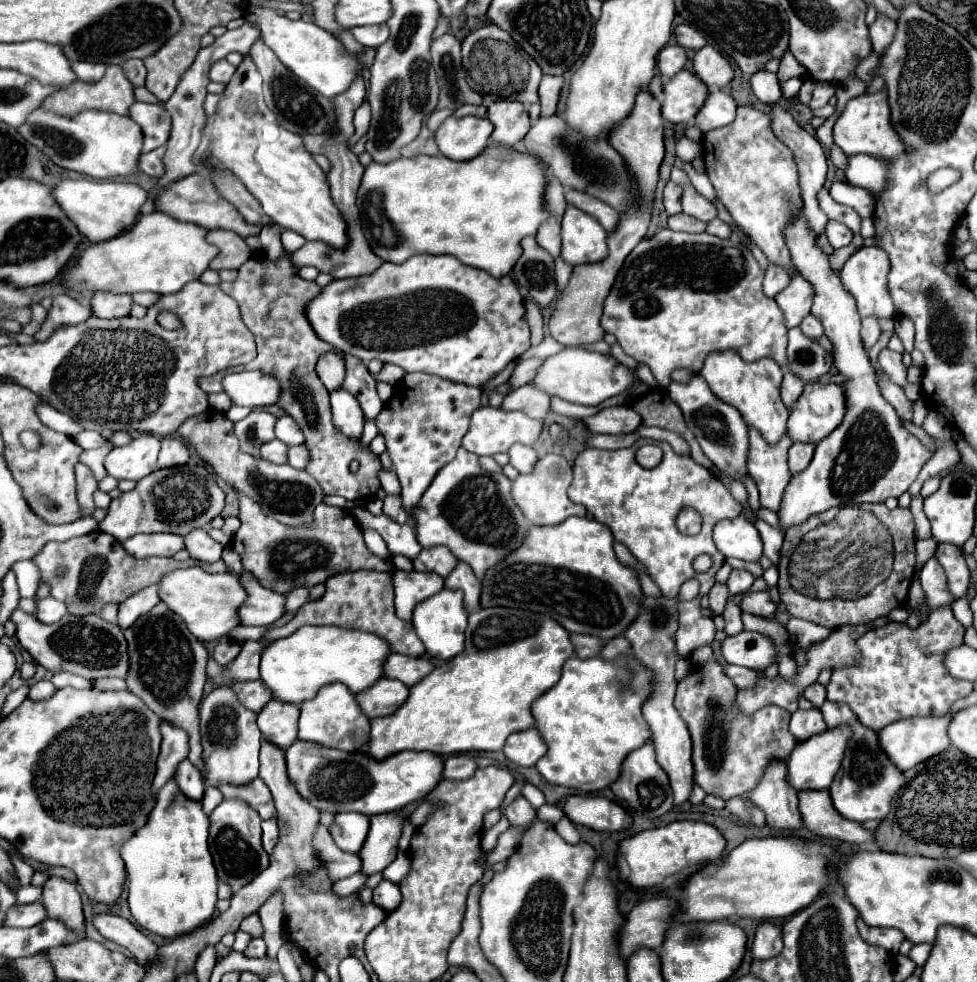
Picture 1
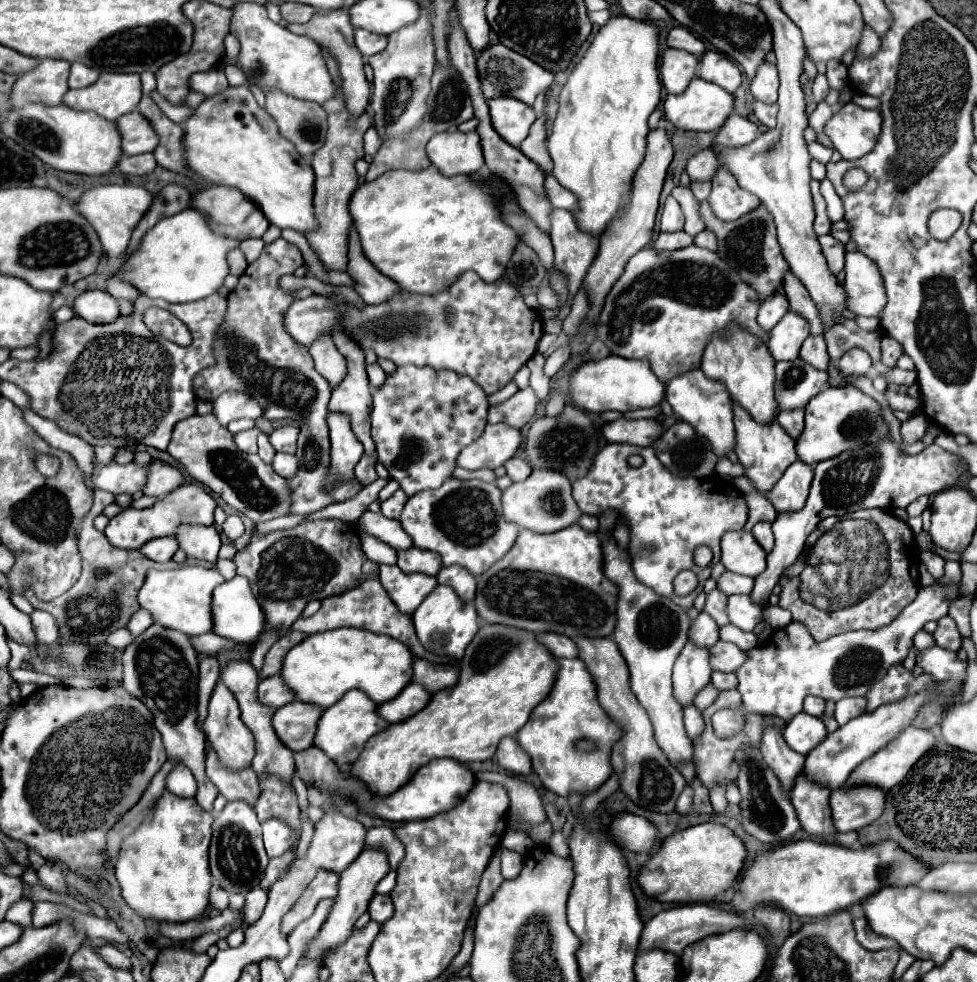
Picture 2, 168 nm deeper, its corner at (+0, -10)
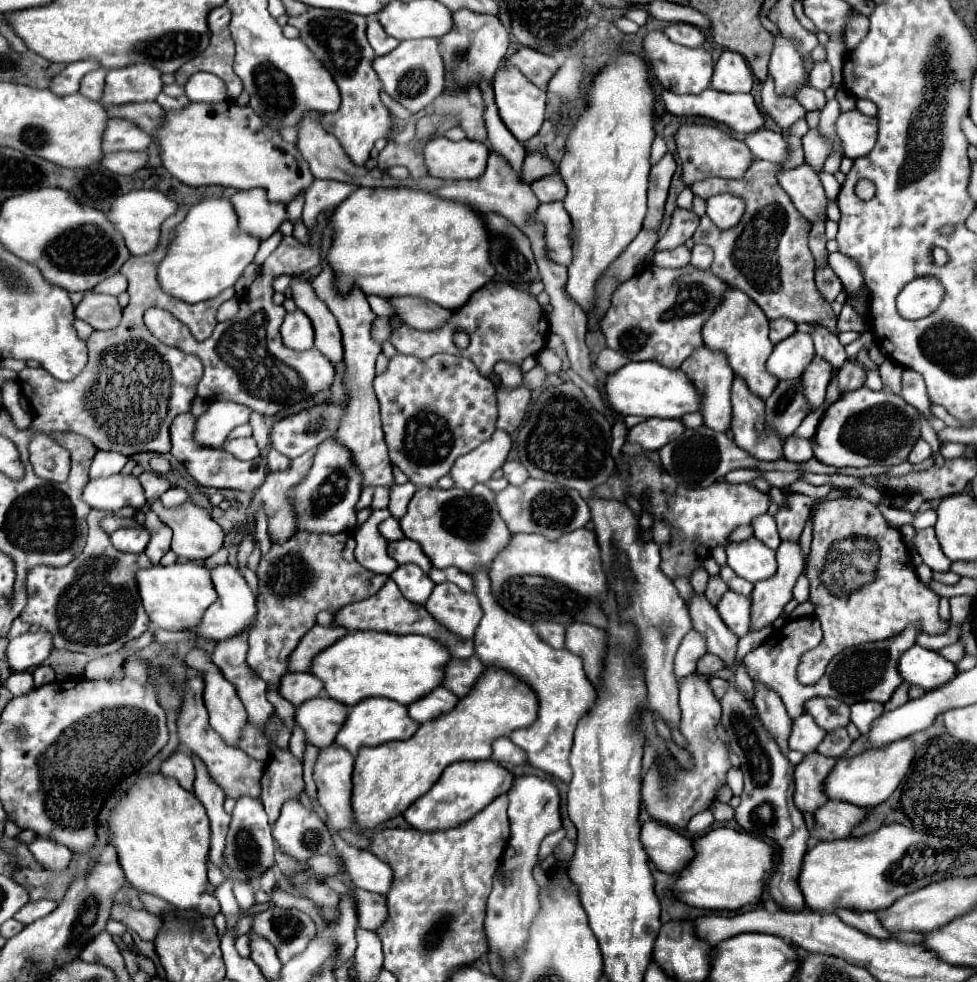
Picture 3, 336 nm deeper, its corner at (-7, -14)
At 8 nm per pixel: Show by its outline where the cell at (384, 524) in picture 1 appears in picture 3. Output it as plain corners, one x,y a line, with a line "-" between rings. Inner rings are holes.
390,516
388,520
384,520
384,522
380,522
378,530
380,530
380,534
382,534
386,540
398,540
398,538
404,538
398,520
392,518
392,516

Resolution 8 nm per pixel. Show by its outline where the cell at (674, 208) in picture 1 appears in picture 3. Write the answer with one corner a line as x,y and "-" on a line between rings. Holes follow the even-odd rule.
676,208
672,214
672,224
670,228
664,232
664,236
658,240
654,252
662,252
662,250
674,250
678,246
682,246
688,238
692,238
696,226
698,226
698,216
690,210
682,210

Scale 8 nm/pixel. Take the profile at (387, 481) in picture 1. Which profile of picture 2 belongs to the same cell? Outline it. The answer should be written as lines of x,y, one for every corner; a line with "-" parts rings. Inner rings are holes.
363,454
361,460
355,466
355,476
363,486
367,486
367,484
371,484
371,482
375,482
379,478
377,472
375,472
375,460
377,460
377,456

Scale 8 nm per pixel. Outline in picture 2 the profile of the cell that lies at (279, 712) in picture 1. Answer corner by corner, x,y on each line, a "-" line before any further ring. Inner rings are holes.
291,702
289,706
281,706
275,716
273,716
273,728
275,728
275,734
277,738
293,752
299,752
299,750
305,750
313,744
313,736
315,736
315,722
319,720
319,714
323,710
319,710
317,706
311,706
311,704
305,704
305,702

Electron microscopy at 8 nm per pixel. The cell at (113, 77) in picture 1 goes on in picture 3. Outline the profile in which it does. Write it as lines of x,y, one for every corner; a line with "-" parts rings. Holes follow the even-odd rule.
132,64
108,70
102,104
150,102
162,90
162,72
150,64

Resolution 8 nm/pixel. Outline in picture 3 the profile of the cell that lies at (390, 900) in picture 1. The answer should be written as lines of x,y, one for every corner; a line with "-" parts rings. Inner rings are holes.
354,888
352,898
356,904
358,926
366,930
376,930
386,920
386,898
380,894
370,894
366,890

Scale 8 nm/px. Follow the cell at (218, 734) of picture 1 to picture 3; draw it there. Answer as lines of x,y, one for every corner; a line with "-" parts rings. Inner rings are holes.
192,648
192,650
186,654
184,662
186,662
188,668
194,668
194,670
202,676
202,680
204,680
204,706
206,706
206,710
208,710
208,714
210,714
210,726
224,738
226,744
236,746
236,744
238,744
240,730
242,730
242,726
246,724
246,718
248,718
248,716
246,716
246,710
244,710
244,706
242,706
242,702
240,702
240,698
238,698
238,694
236,694
234,684
230,684
230,682
222,676
220,668
212,662
210,654
208,654
206,650
202,650
202,648

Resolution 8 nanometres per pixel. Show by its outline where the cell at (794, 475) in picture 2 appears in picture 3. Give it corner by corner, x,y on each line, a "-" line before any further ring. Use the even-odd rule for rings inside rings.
790,494
786,496
786,504
778,510
776,514
776,524
778,524
778,534
782,540
798,540
806,520
810,516
812,508
812,498
804,494

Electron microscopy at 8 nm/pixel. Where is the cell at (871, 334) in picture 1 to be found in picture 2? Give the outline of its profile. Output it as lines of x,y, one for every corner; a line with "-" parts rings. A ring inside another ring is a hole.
851,348
847,350
847,354
843,354
843,358
839,360
839,370
843,374
865,374
871,370
871,358
865,350
861,348

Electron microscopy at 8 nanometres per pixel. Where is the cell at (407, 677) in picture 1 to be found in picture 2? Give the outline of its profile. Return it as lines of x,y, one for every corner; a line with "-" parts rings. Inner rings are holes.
415,660
413,662
413,678
411,682
421,684
431,694
437,690
443,690
447,686
453,686
459,678
459,668
449,664
431,664
427,660

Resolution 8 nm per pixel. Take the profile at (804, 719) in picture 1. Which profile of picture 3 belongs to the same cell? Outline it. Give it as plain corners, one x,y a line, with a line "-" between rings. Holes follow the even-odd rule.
802,714
792,720
792,734
788,738
788,746
790,750
810,754
818,748
818,742
822,742
824,736
826,732
814,722
814,718
810,718
810,714

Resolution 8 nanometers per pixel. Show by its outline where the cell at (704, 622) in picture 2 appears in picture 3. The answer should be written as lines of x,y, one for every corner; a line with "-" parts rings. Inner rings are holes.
690,630
678,652
676,652
676,658
674,658
674,674
676,678
686,678
690,674
694,674
694,666
698,662
698,658
706,654
706,642
702,642
702,634
698,634
696,630

